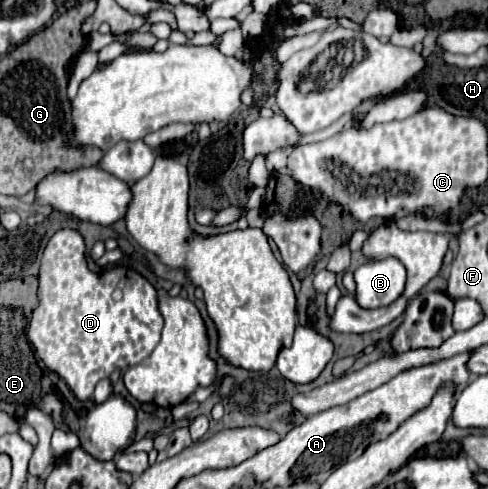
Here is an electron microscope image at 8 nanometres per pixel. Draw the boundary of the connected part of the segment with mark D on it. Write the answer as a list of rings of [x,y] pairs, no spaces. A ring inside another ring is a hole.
[[[59,229],[49,239],[41,257],[37,295],[39,305],[31,313],[27,325],[27,341],[39,359],[43,359],[45,367],[55,371],[55,375],[59,375],[81,401],[91,397],[97,381],[109,377],[117,369],[127,369],[135,363],[143,363],[143,359],[147,359],[147,355],[151,355],[155,349],[155,343],[159,343],[163,319],[157,309],[157,291],[147,279],[127,267],[115,267],[101,275],[93,273],[87,265],[83,235],[75,229]],[[115,289],[121,291],[123,299],[113,299]]]

